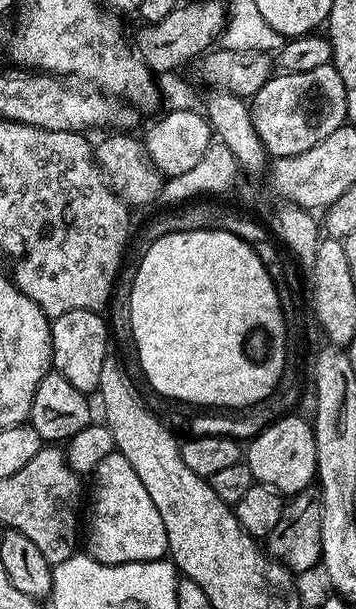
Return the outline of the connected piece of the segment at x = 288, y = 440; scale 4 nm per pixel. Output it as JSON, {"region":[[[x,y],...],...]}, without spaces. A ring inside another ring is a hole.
{"region":[[[280,417],[275,423],[269,423],[247,444],[246,461],[256,482],[265,487],[273,487],[281,496],[295,497],[301,491],[309,490],[310,484],[317,478],[315,433],[311,422],[297,417],[284,418]]]}

